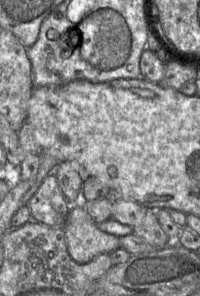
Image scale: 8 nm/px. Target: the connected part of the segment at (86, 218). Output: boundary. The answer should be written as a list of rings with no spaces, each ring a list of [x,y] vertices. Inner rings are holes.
[[[73,204],[64,224],[66,247],[78,263],[90,262],[103,253],[112,253],[120,247],[119,237],[101,231],[87,213],[83,204]]]

